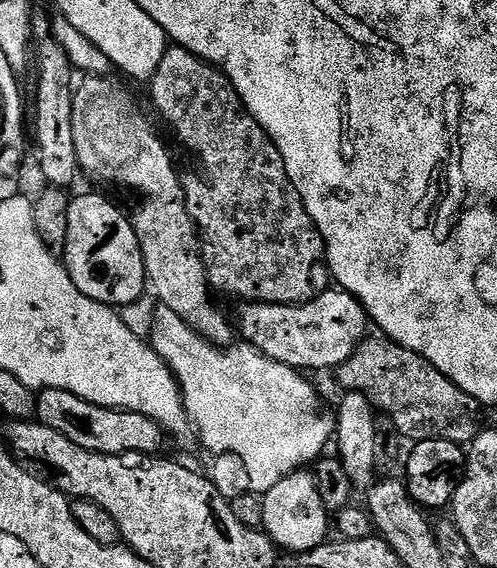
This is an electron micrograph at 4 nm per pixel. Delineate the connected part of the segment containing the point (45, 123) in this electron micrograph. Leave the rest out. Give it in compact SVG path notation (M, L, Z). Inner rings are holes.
M47 39L36 46L35 53L41 56L41 74L37 77L37 141L39 143L39 165L47 183L56 189L72 190L72 186L81 176L78 163L78 152L75 151L73 137L73 99L75 96L75 70L71 59L67 59L67 51L54 39Z

